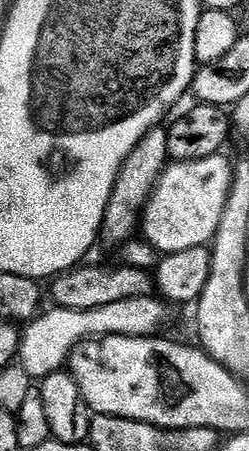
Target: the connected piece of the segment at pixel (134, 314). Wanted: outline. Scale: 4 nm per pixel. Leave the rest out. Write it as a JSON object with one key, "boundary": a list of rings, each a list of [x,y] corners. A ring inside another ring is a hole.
{"boundary":[[[152,295],[121,300],[119,303],[86,312],[57,307],[51,310],[39,314],[25,326],[19,345],[18,363],[34,381],[41,381],[51,373],[59,372],[65,366],[71,350],[83,340],[100,339],[104,336],[159,336],[164,331],[162,329],[173,321],[176,312],[169,302]]]}

